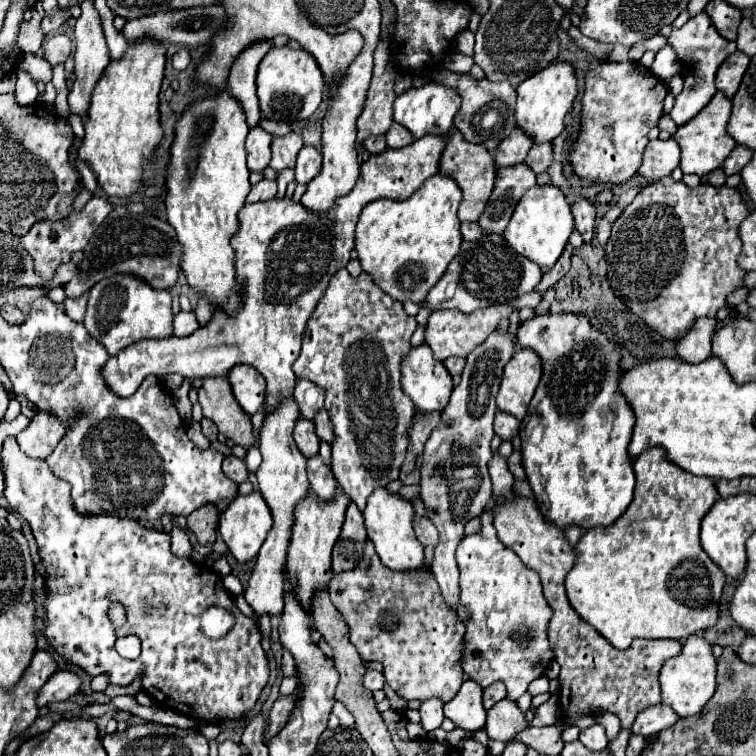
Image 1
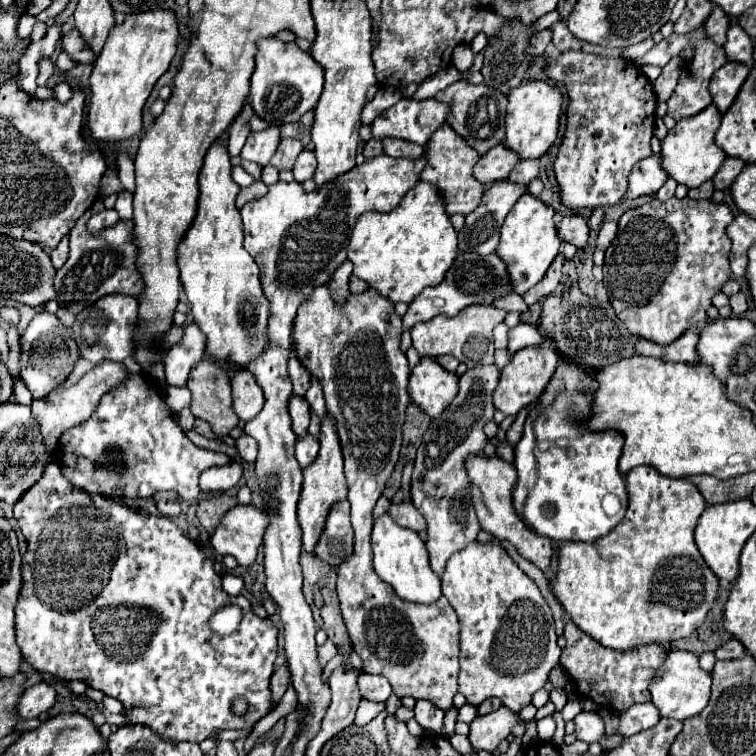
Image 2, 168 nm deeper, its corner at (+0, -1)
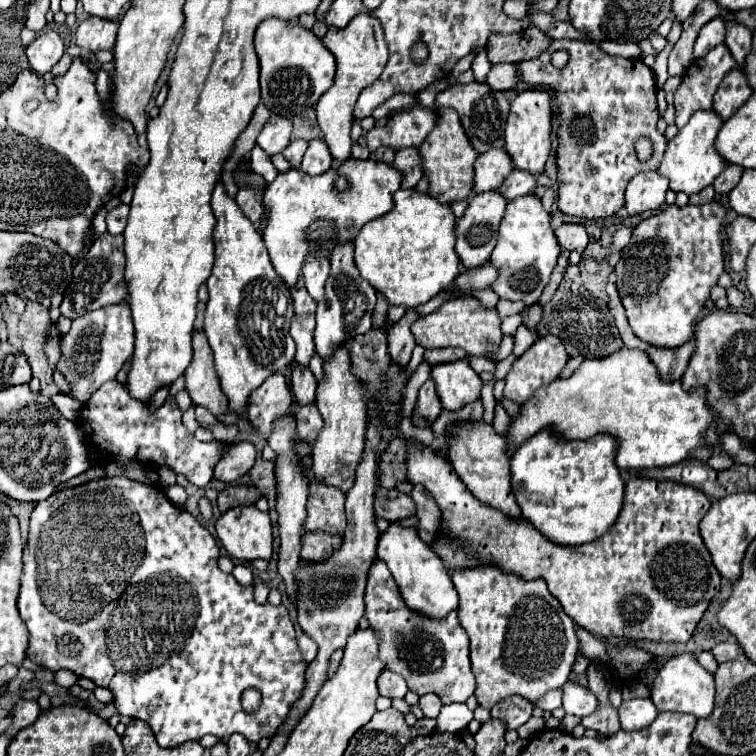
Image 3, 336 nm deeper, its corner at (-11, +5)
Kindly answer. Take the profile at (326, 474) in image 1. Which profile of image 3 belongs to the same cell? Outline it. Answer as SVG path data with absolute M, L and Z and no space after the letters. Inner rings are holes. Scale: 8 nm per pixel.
M312 404L308 408L298 408L296 420L298 420L298 434L300 434L300 438L306 444L314 444L318 434L324 428L324 420L322 420L320 412L316 410L316 406Z

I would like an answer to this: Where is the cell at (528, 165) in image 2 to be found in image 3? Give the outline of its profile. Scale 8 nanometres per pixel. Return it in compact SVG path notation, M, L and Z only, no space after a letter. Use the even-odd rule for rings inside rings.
M514 168L514 172L504 180L504 184L500 186L500 192L508 198L514 200L518 196L526 196L536 188L536 176L530 174L528 170L518 170Z

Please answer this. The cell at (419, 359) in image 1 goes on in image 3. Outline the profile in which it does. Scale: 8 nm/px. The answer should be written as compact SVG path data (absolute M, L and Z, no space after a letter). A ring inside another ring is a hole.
M456 360L456 362L446 362L446 364L436 364L432 366L432 372L430 372L430 378L434 380L436 384L436 394L444 406L444 410L460 410L464 408L466 404L474 402L480 398L480 376L470 368L468 360Z

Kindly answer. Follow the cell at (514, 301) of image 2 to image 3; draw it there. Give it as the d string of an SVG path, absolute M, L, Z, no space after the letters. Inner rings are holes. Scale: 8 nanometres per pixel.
M500 298L500 302L498 302L498 312L500 312L500 316L504 318L504 316L510 316L510 314L516 314L516 312L522 312L522 310L526 310L528 306L524 304L524 302L512 302L512 300L506 300L506 298Z

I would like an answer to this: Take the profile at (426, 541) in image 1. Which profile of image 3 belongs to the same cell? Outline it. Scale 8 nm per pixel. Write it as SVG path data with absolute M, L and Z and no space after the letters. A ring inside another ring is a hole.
M386 488L376 490L374 508L376 508L378 516L382 516L390 522L416 514L416 502L408 494L398 492L398 490L386 490Z

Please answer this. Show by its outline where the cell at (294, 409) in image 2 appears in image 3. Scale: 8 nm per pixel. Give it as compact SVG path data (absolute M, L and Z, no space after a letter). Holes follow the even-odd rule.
M296 364L294 374L292 374L292 394L296 396L296 402L300 406L314 404L316 388L318 388L318 382L316 382L314 374L310 372L310 368L300 368Z

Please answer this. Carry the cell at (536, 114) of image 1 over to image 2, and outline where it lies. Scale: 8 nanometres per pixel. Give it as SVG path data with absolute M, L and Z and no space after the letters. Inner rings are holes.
M537 80L537 82L523 82L521 86L513 88L509 92L507 100L509 100L507 114L505 114L507 132L505 132L503 144L509 150L513 150L521 160L541 158L557 138L563 94L559 92L559 88Z

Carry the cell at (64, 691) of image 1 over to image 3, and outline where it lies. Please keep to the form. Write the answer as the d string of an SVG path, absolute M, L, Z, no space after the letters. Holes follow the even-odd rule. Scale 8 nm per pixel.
M36 698L16 702L16 704L14 704L14 708L12 708L14 722L12 722L12 726L8 728L8 732L6 732L6 734L14 736L20 728L30 726L30 724L40 716L40 712L42 712L42 710L40 710L40 706L38 706L38 700L36 700Z

